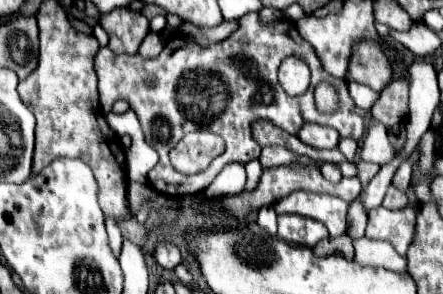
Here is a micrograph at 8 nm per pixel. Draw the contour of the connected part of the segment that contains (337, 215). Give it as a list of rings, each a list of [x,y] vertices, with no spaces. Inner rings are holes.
[[[297,190],[275,204],[277,214],[301,214],[325,224],[331,238],[345,234],[347,208],[349,204],[341,198],[333,198],[329,194],[313,194],[305,190]]]

